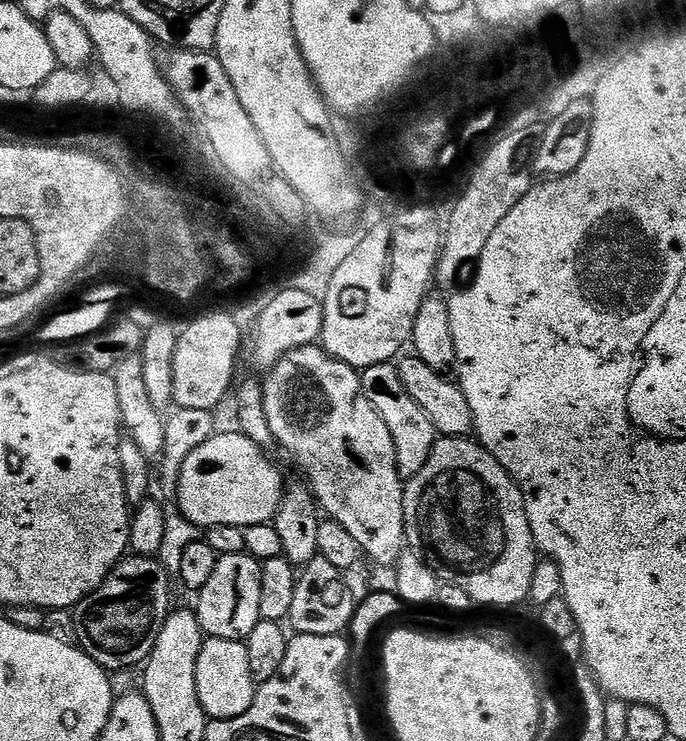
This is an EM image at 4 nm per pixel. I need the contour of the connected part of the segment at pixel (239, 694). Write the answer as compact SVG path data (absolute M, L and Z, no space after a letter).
M226 638L205 639L202 650L198 654L198 702L202 702L202 710L214 720L233 720L238 714L246 714L256 697L257 683L254 674L250 674L250 657L246 654L243 640L227 640Z

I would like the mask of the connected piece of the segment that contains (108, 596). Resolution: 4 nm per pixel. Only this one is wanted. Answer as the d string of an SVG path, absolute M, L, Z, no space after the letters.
M135 554L121 559L102 586L74 609L79 647L112 674L135 664L143 665L154 650L154 642L158 642L158 634L173 607L168 582L170 576L159 559Z

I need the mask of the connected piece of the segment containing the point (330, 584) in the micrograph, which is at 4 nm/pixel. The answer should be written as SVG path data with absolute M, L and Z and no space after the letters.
M316 555L310 563L299 569L296 585L294 586L294 603L290 606L287 623L292 624L291 631L296 634L330 634L338 636L349 631L352 619L356 613L358 596L348 589L345 573L338 570L338 566L326 562L326 558Z

